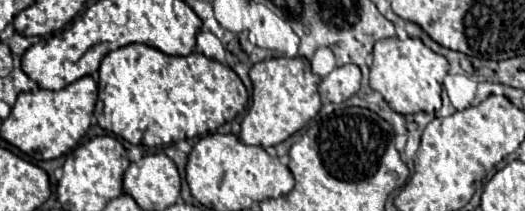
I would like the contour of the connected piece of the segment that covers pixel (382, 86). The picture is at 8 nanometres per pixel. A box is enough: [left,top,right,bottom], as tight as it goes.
[369,38,449,114]

